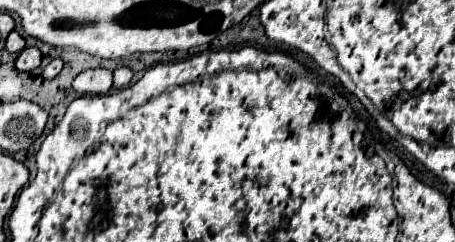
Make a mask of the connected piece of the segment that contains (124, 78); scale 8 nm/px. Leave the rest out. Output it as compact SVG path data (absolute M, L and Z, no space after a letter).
M116 68L114 70L114 88L124 88L132 80L132 70L130 68Z

